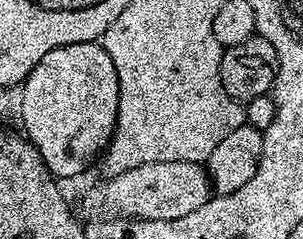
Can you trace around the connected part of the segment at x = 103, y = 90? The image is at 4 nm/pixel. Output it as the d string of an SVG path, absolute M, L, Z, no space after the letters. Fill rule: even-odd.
M99 41L66 44L62 48L54 48L54 52L46 52L46 56L42 56L42 60L38 60L38 64L29 72L28 77L24 79L22 89L19 93L20 92L20 118L24 121L24 127L22 127L23 133L29 142L34 143L35 146L39 148L46 168L57 179L72 178L75 174L82 173L84 165L86 165L100 149L101 153L101 151L111 143L112 133L116 127L116 117L118 116L118 72L114 72L114 60L110 60L110 56L106 53L103 45L101 45Z

